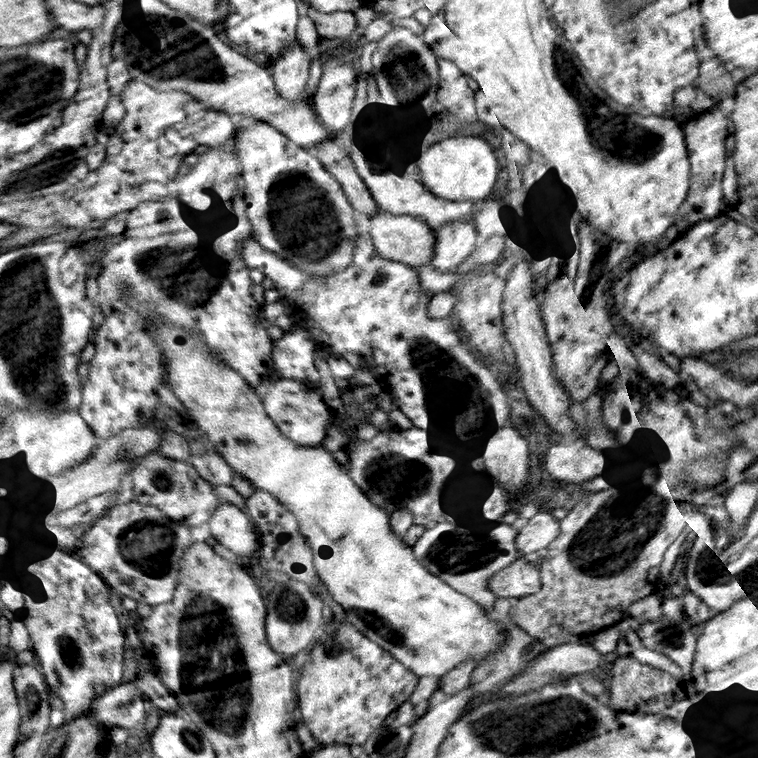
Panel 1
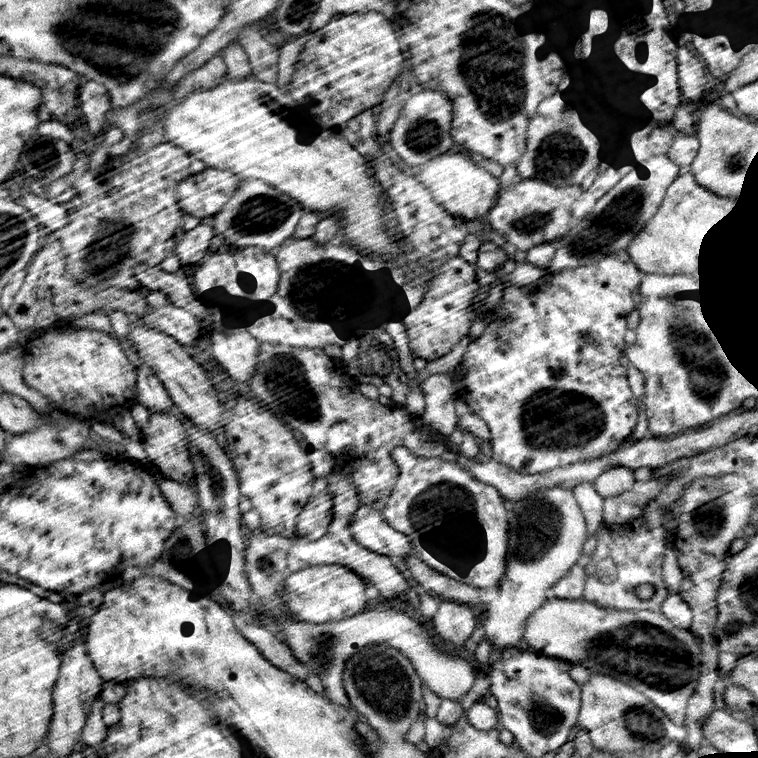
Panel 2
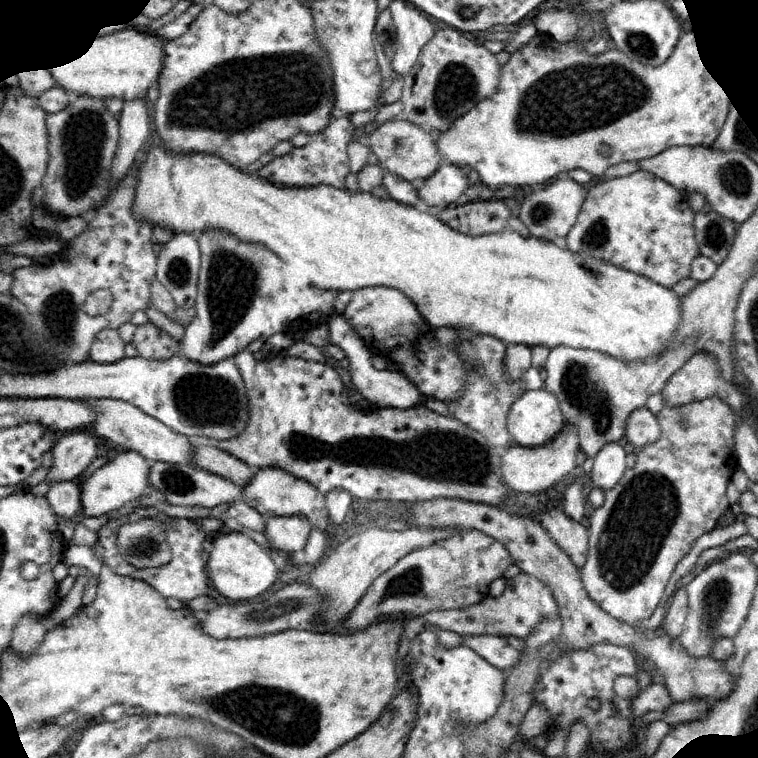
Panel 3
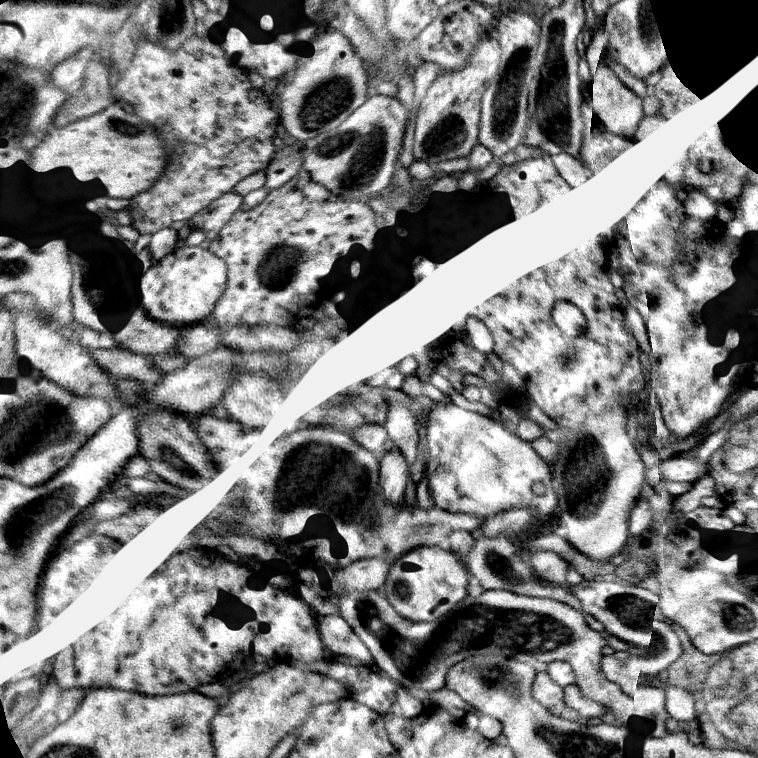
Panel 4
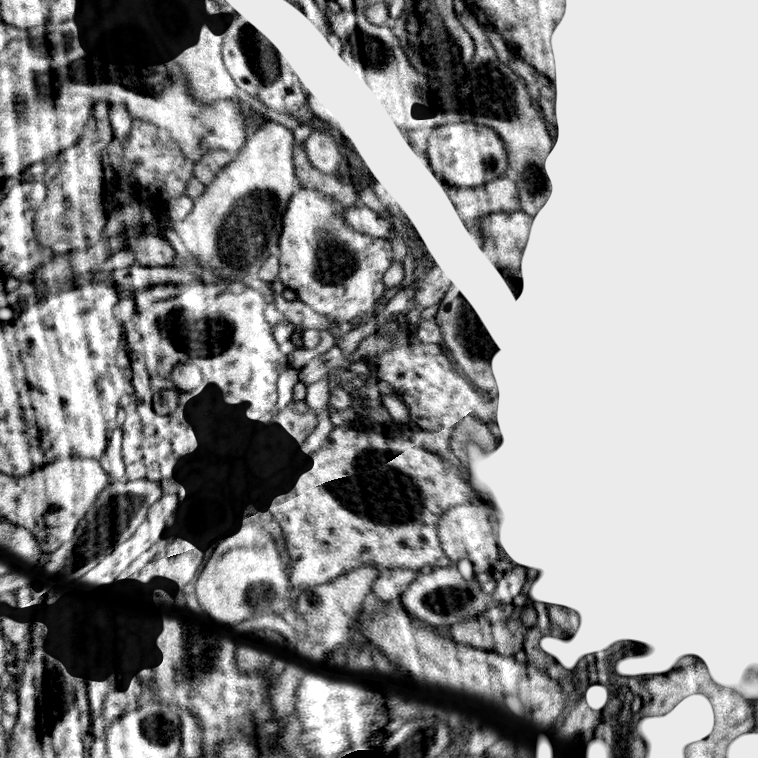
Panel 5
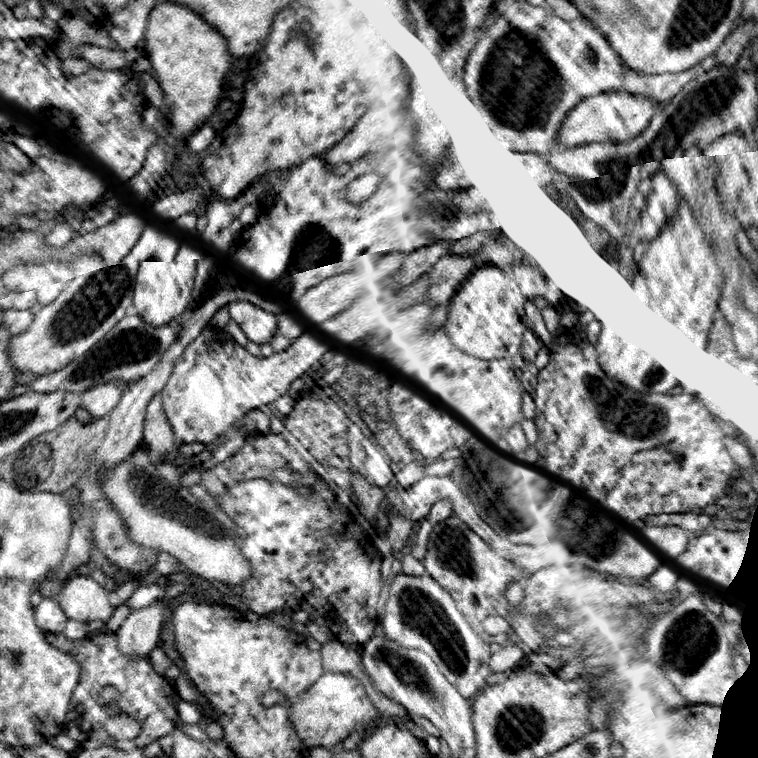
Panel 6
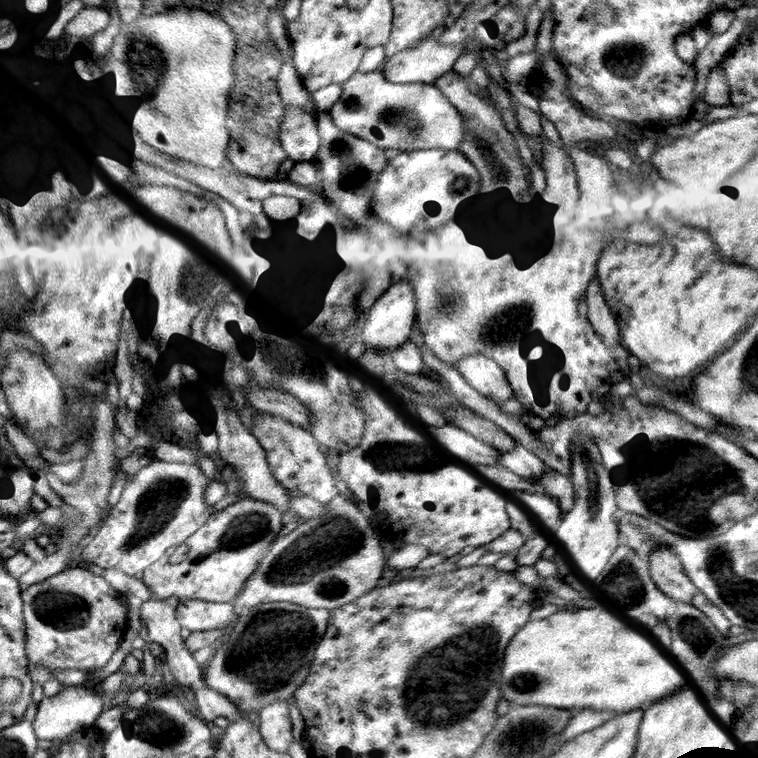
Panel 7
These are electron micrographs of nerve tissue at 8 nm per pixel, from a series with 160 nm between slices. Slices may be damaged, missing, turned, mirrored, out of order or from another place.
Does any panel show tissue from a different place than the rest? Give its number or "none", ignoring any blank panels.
none

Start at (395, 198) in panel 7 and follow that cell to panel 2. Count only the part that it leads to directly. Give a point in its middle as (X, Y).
(315, 594)

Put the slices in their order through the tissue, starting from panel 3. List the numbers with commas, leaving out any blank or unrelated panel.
3, 1, 2, 5, 4, 6, 7

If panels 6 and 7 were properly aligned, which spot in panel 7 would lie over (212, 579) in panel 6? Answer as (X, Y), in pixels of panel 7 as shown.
(154, 265)

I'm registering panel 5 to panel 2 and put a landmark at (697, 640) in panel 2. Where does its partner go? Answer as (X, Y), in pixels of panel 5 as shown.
(105, 72)

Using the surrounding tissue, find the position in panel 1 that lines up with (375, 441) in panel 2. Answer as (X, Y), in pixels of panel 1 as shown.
(368, 327)

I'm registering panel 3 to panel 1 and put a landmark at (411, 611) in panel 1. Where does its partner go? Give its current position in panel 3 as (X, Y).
(615, 317)

